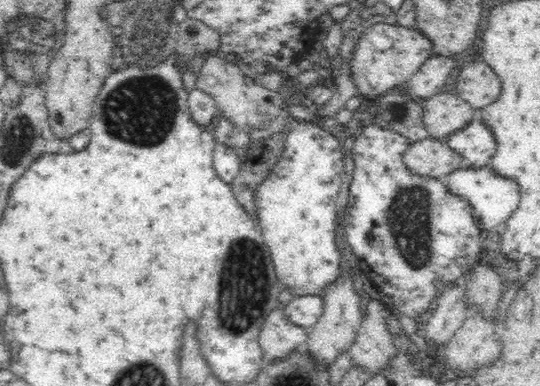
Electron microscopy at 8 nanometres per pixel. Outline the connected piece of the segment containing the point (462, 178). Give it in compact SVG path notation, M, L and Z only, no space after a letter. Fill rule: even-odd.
M491 165L457 169L450 172L443 180L453 195L467 200L467 204L471 205L471 211L483 231L494 231L495 226L509 220L519 206L519 183L515 182L515 179L495 173Z

